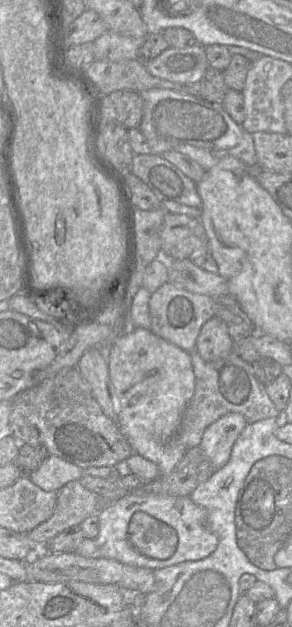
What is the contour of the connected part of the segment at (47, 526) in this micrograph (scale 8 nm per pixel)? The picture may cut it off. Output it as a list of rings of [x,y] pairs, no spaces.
[[[79,480],[68,482],[56,495],[56,506],[52,516],[27,533],[28,540],[36,550],[45,547],[59,533],[79,526],[89,516],[97,514],[99,496],[83,487]]]

